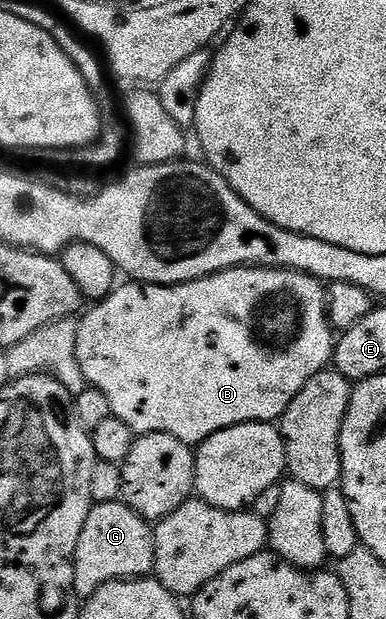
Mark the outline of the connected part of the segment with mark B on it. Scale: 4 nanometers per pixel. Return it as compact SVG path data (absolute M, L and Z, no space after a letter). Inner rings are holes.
M243 266L229 268L199 280L189 280L187 284L122 283L119 283L105 300L97 301L91 307L94 309L90 313L87 311L78 320L76 358L80 362L80 370L84 370L87 385L100 390L100 394L104 394L104 398L108 398L110 415L120 418L120 422L124 422L124 426L131 428L138 436L159 432L168 434L185 444L197 446L208 438L212 438L212 434L216 434L220 430L228 430L232 426L281 421L292 398L296 398L296 394L300 394L300 390L304 390L304 386L308 386L308 382L313 376L327 371L328 365L334 359L336 333L330 324L330 315L326 309L327 289L324 287L323 281L312 278L303 272L293 272L290 268Z

